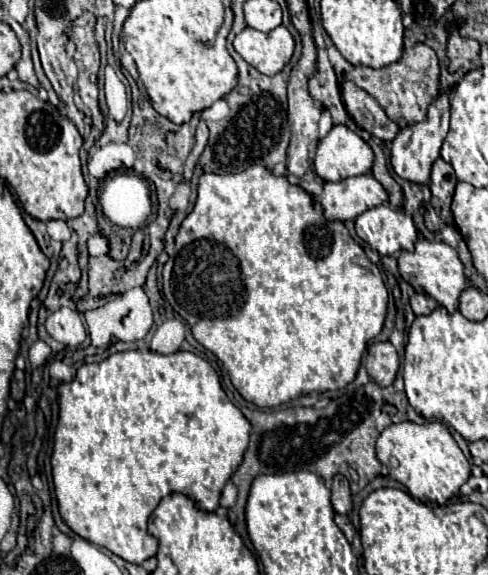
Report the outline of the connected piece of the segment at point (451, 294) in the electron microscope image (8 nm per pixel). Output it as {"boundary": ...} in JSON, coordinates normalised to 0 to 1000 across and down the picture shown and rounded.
{"boundary":[[[857,414],[848,435],[840,438],[824,435],[816,442],[816,473],[852,508],[869,508],[885,515],[918,543],[930,543],[939,536],[939,515],[955,501],[955,480],[939,438],[914,421],[893,421],[893,417],[881,421],[873,414]]]}

